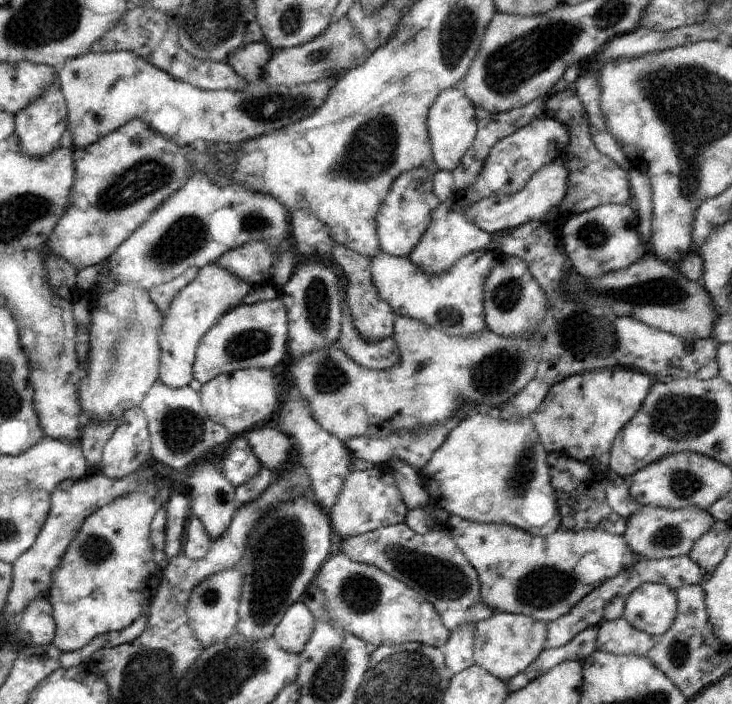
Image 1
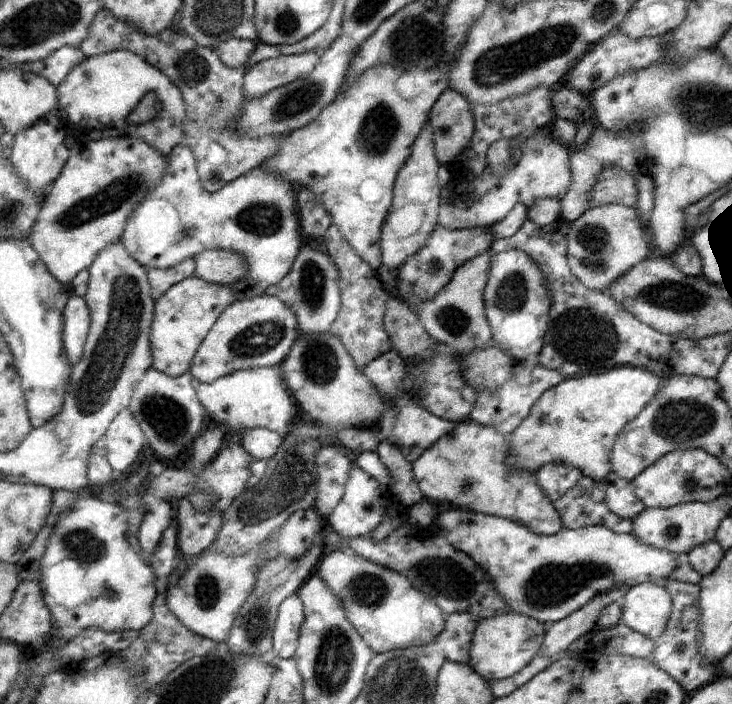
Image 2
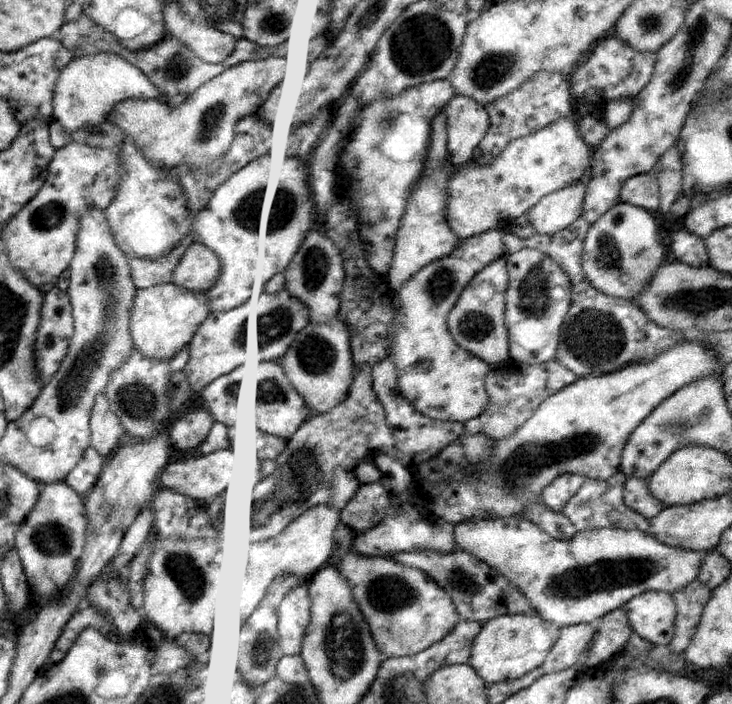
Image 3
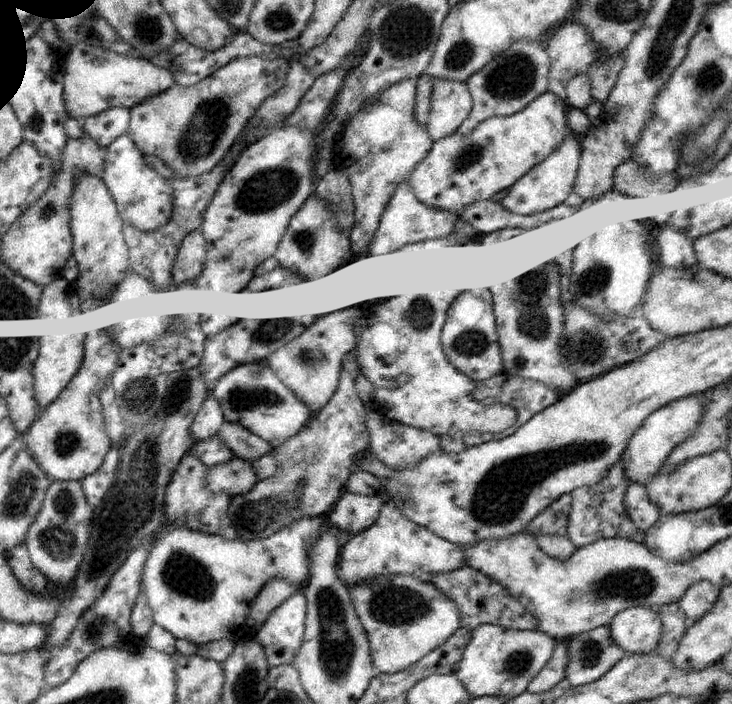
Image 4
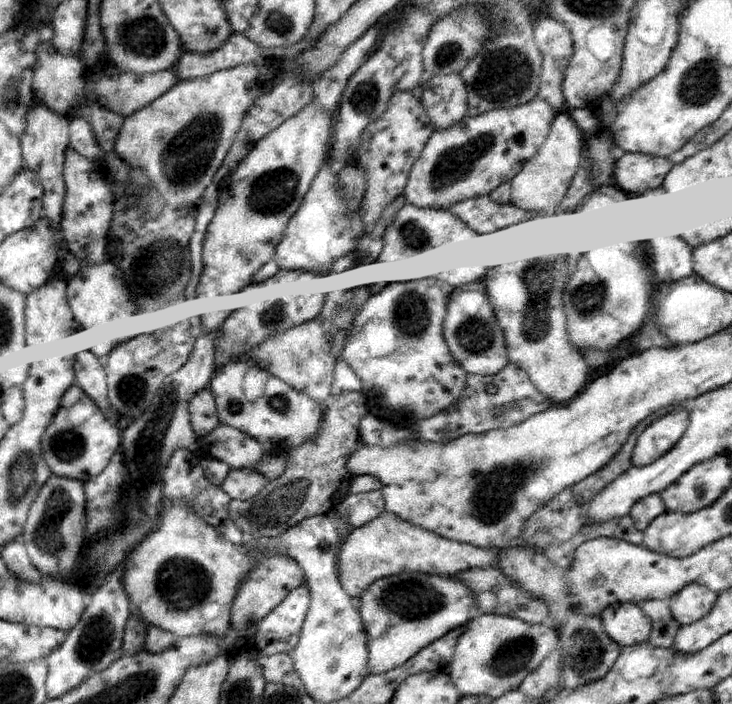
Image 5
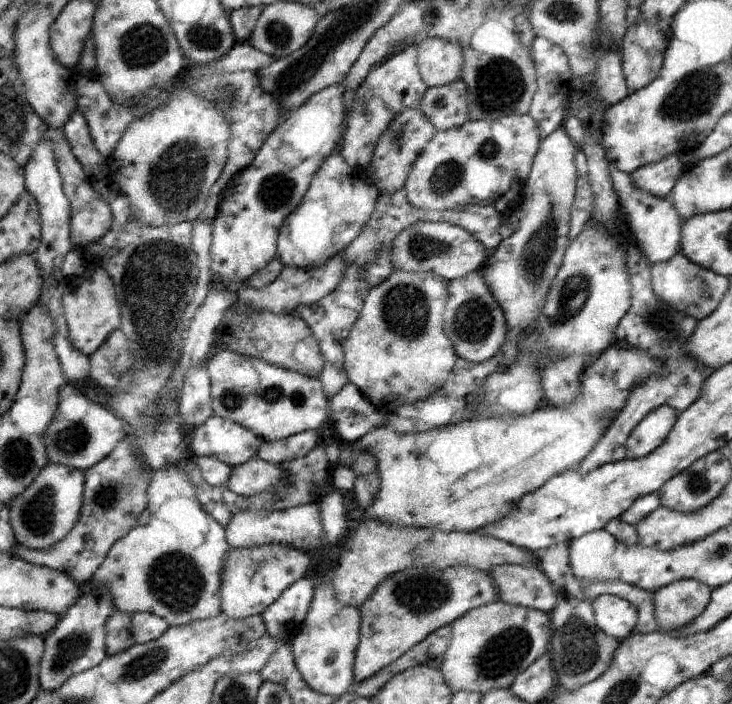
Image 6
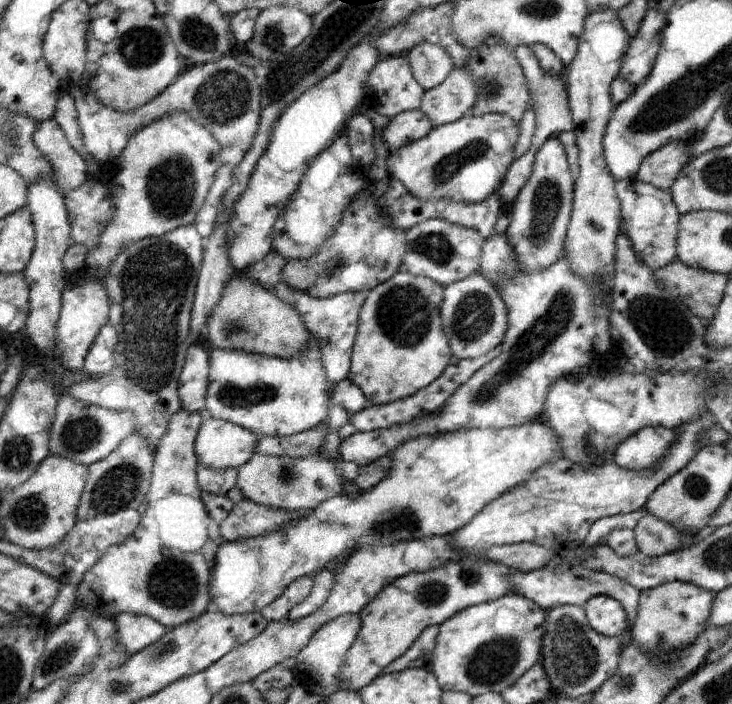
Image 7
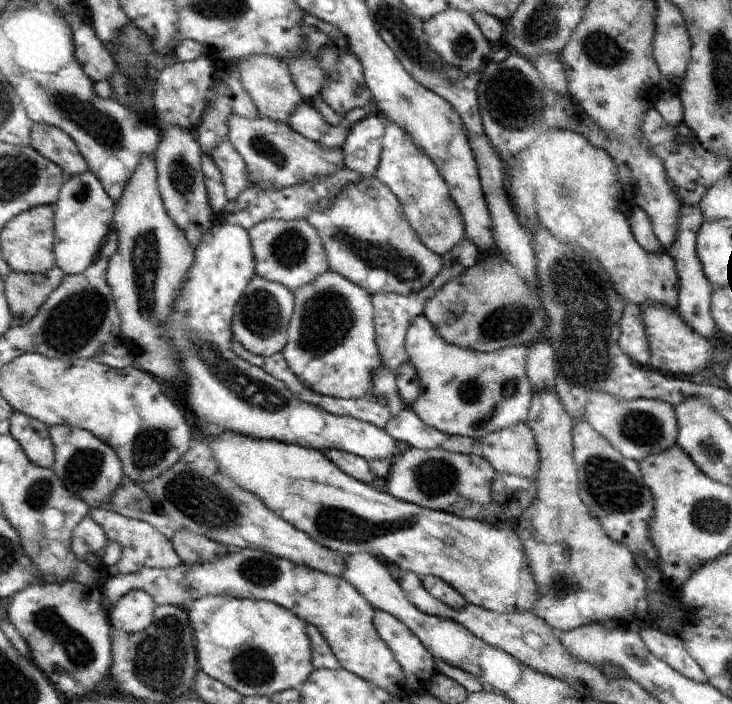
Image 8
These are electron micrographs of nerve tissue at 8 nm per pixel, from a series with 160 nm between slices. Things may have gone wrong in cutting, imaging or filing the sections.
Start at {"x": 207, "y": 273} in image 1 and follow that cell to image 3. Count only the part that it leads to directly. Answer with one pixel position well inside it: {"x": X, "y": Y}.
{"x": 165, "y": 317}

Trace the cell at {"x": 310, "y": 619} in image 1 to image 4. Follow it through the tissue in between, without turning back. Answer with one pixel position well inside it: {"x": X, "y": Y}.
{"x": 282, "y": 634}

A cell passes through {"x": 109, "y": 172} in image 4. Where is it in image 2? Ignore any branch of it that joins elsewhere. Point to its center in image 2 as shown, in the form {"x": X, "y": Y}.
{"x": 256, "y": 216}

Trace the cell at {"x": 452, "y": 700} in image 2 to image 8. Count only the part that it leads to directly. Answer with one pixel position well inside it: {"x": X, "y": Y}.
{"x": 335, "y": 701}

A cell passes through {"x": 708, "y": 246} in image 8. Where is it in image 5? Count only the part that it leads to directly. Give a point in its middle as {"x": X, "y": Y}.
{"x": 22, "y": 206}

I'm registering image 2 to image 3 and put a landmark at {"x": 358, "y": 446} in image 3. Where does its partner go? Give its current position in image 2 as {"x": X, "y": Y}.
{"x": 349, "y": 445}

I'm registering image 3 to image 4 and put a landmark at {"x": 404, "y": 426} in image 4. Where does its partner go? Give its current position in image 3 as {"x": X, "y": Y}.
{"x": 412, "y": 416}

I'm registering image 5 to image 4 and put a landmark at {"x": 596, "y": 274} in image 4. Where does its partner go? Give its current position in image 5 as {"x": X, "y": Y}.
{"x": 599, "y": 281}

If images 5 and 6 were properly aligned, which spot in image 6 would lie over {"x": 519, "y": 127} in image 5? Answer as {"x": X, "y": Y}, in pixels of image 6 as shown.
{"x": 523, "y": 142}

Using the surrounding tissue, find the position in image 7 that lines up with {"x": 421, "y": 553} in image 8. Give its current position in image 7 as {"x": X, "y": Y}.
{"x": 310, "y": 553}

